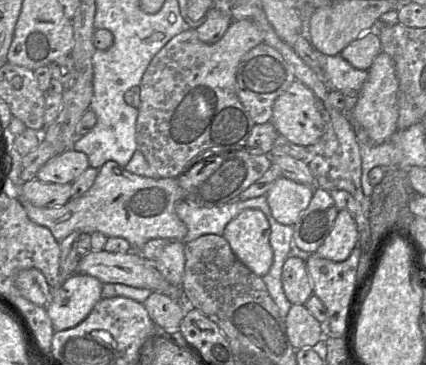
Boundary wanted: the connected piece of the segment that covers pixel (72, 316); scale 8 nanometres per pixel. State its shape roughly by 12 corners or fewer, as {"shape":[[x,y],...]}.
{"shape":[[74,273],[46,306],[54,331],[81,323],[103,283]]}

